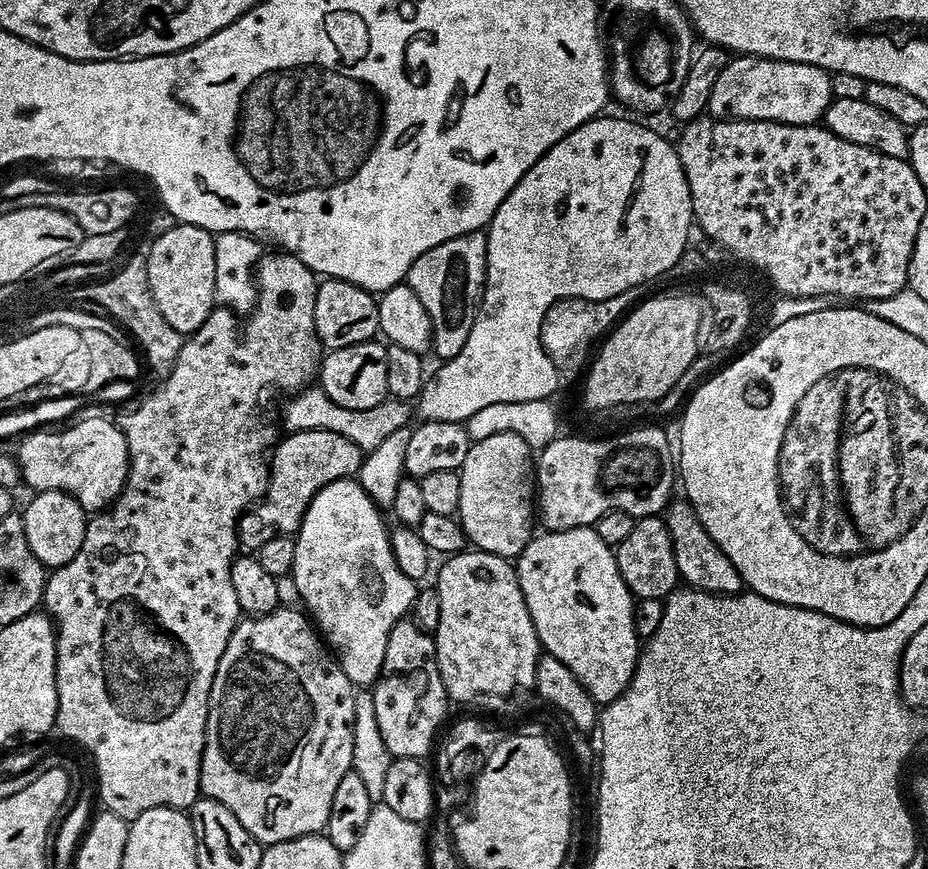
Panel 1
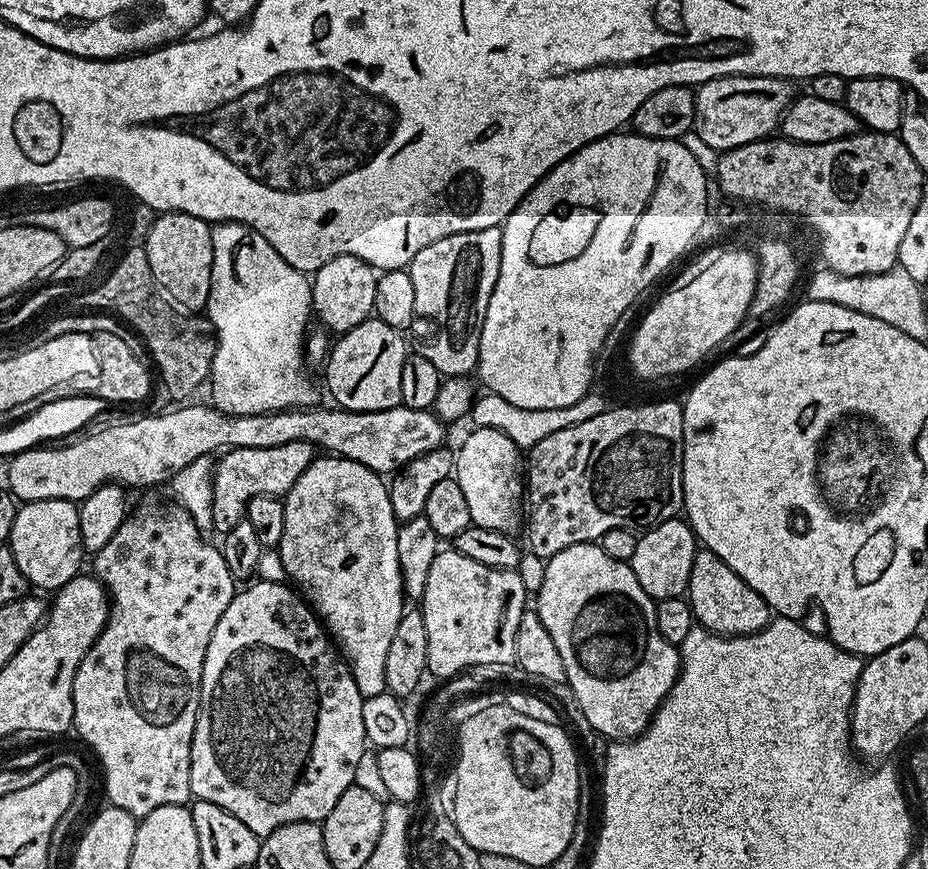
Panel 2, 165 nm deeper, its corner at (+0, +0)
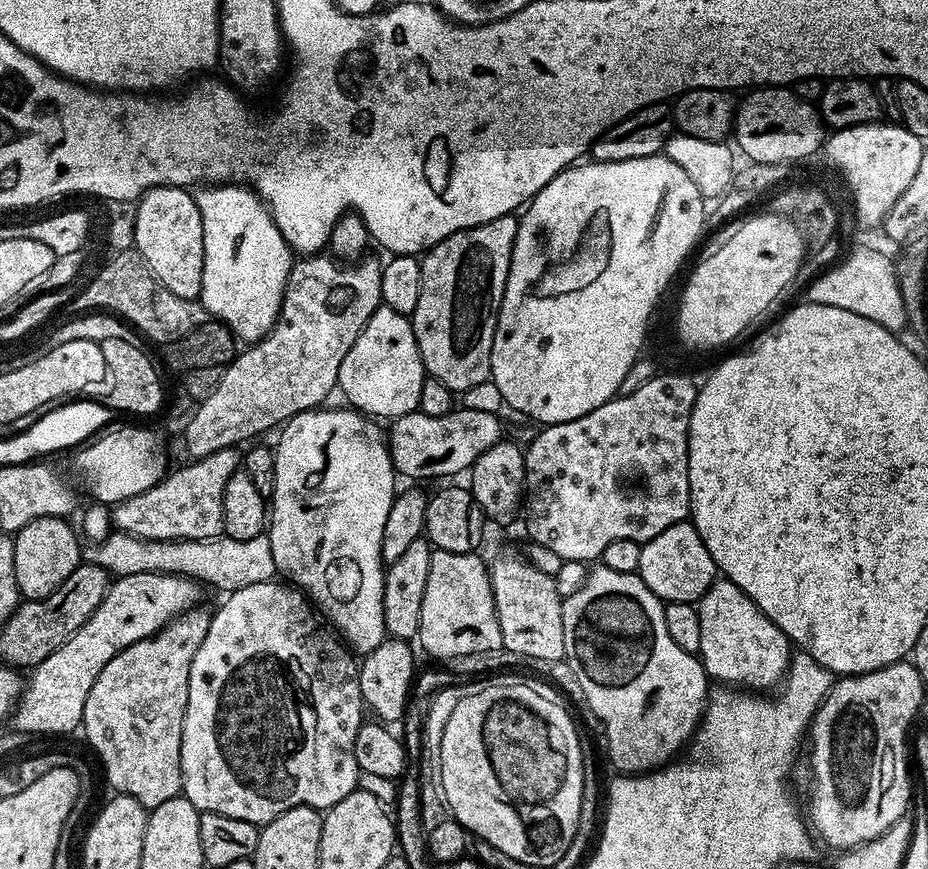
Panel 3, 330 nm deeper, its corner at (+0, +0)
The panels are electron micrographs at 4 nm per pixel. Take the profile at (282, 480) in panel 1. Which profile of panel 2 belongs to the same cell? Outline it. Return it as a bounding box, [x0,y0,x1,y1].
[210,442,314,534]

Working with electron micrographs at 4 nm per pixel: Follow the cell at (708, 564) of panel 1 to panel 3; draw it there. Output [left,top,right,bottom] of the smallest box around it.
[696,578,794,690]

